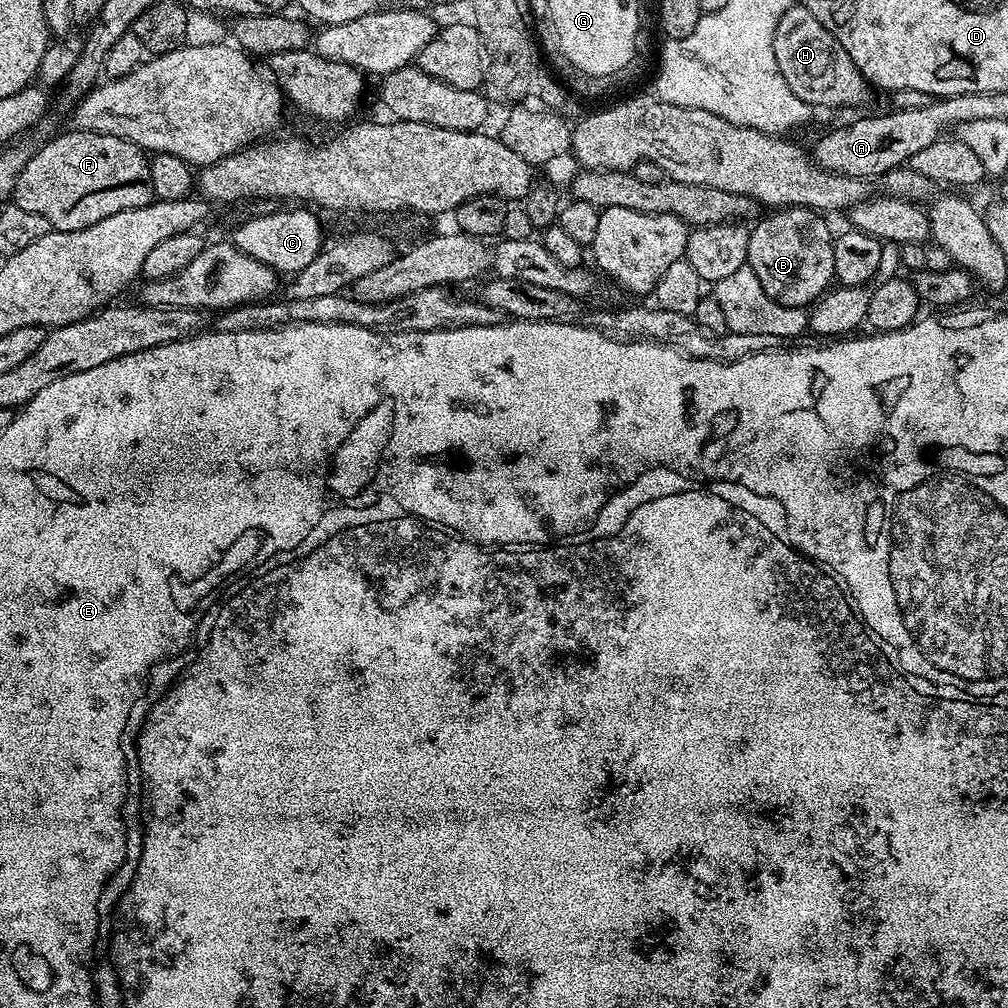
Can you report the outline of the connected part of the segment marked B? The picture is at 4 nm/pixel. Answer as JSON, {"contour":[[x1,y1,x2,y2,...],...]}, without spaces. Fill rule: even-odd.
{"contour":[[785,206,771,214,773,216,765,220,757,219,751,225,747,267,758,274,762,290,766,290,774,302,791,308,807,309,833,287,836,279,832,249,834,232,828,229,827,222,823,220,825,217,811,208]]}

